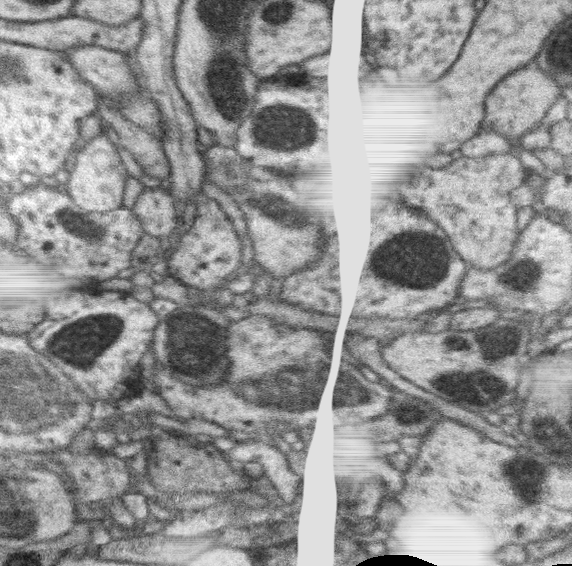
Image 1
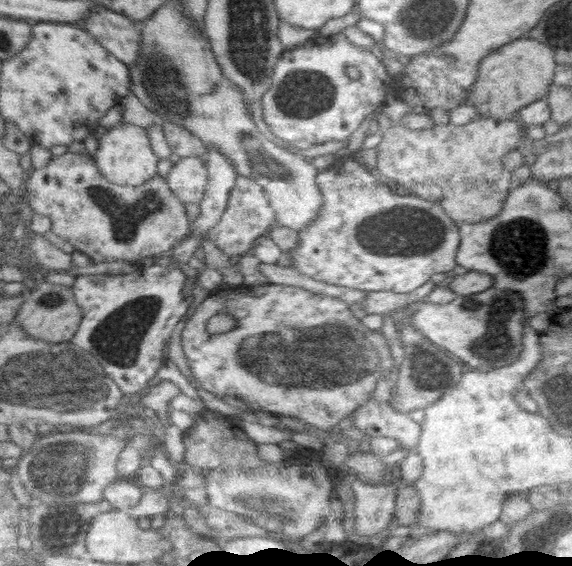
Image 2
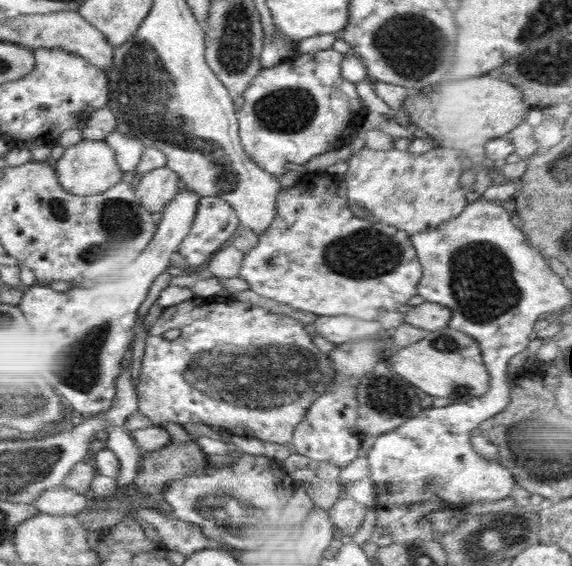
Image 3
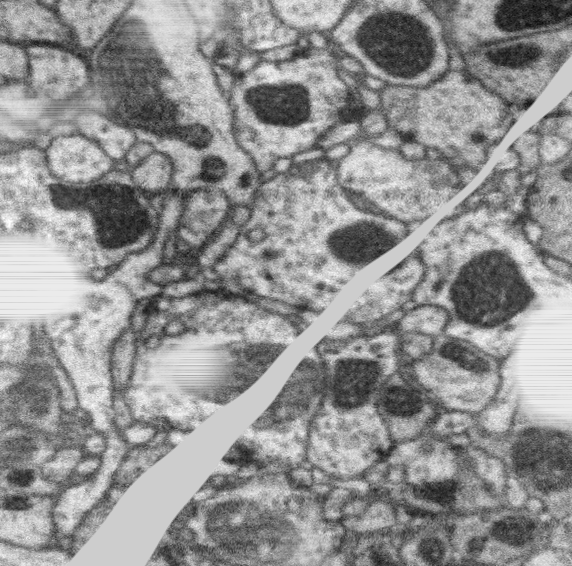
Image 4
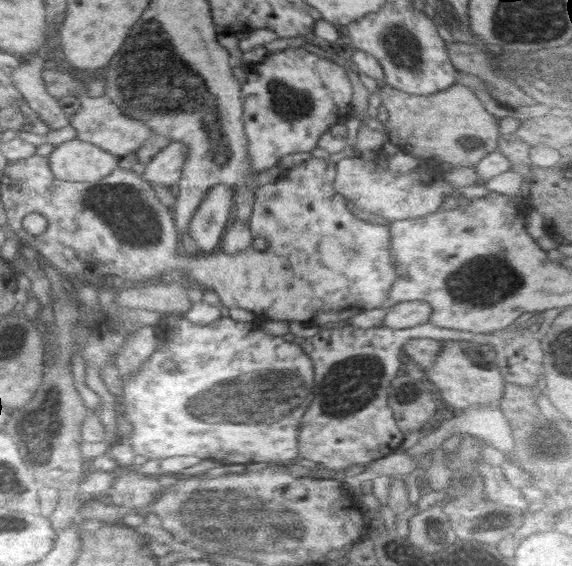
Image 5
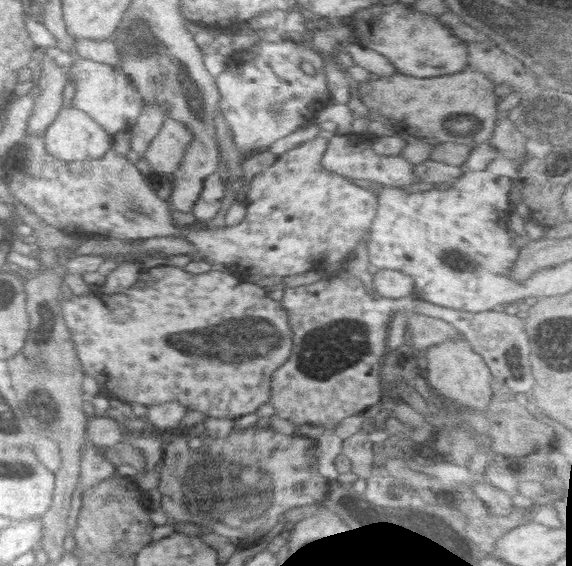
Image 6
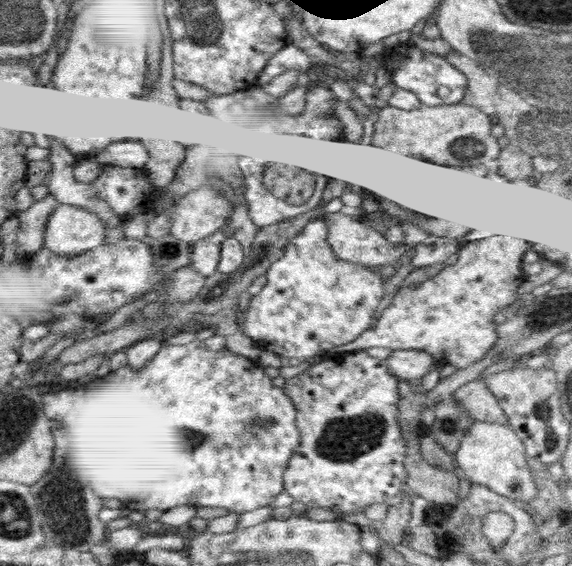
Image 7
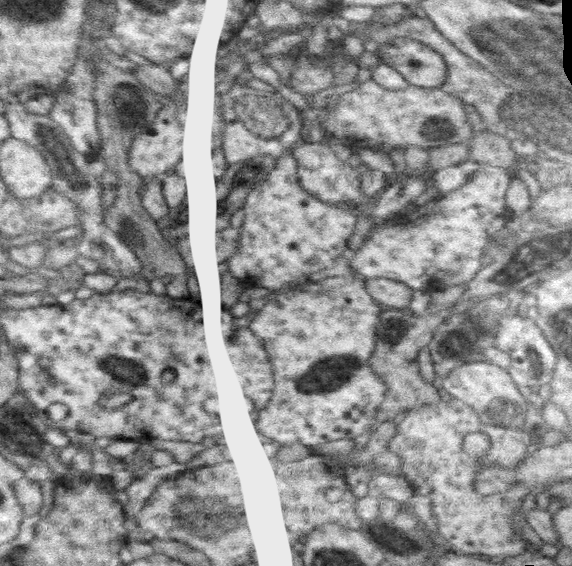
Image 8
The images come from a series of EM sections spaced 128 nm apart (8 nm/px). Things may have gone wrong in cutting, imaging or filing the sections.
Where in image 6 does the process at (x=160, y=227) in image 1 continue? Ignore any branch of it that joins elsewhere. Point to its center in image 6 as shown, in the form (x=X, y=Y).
(x=167, y=151)

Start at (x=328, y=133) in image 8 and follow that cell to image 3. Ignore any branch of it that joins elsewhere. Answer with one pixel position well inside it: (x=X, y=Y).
(x=470, y=114)

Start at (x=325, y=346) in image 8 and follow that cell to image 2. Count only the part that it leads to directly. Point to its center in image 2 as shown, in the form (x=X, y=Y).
(x=373, y=420)

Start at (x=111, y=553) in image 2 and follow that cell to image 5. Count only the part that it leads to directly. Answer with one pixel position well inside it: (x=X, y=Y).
(x=13, y=540)

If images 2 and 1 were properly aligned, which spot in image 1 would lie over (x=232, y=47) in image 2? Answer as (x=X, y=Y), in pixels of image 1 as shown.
(x=206, y=69)

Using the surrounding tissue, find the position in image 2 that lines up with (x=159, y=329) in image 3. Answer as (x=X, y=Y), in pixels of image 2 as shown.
(x=199, y=312)

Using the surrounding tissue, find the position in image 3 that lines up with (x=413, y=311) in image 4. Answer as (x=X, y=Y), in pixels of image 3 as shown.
(x=410, y=309)

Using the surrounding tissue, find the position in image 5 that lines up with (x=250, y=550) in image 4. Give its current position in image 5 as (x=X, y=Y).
(x=231, y=534)

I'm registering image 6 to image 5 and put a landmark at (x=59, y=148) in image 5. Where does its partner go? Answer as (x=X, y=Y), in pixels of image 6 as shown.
(x=57, y=116)

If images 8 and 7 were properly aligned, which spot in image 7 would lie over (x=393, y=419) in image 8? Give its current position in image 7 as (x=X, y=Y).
(x=411, y=486)

